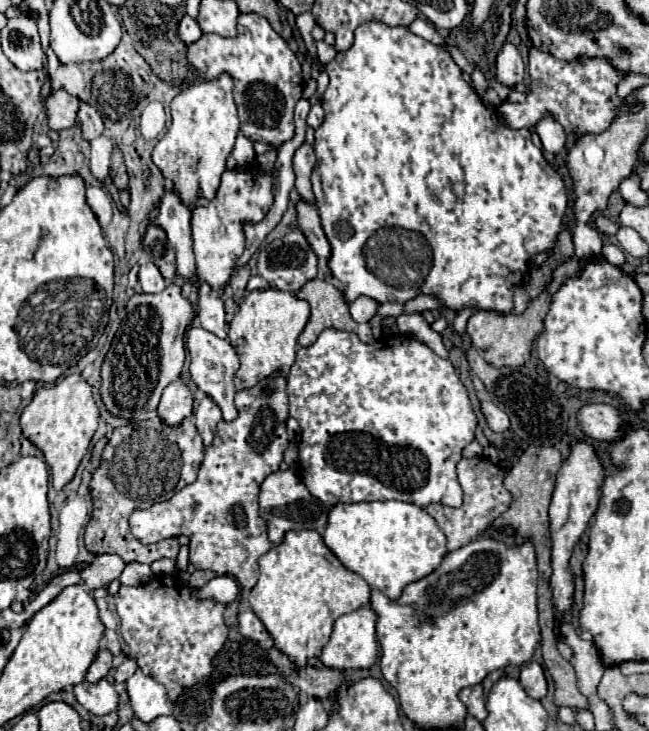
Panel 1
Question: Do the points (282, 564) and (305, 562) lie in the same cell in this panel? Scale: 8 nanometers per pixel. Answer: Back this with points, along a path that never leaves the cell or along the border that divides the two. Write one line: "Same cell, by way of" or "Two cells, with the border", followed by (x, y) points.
Same cell, by way of (294, 560)

